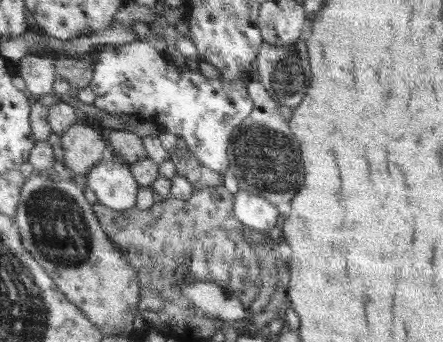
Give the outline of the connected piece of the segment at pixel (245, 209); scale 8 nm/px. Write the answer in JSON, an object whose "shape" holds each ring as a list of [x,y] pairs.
{"shape":[[[238,190],[234,202],[234,215],[246,226],[263,231],[276,225],[279,208],[270,203],[265,196]]]}

